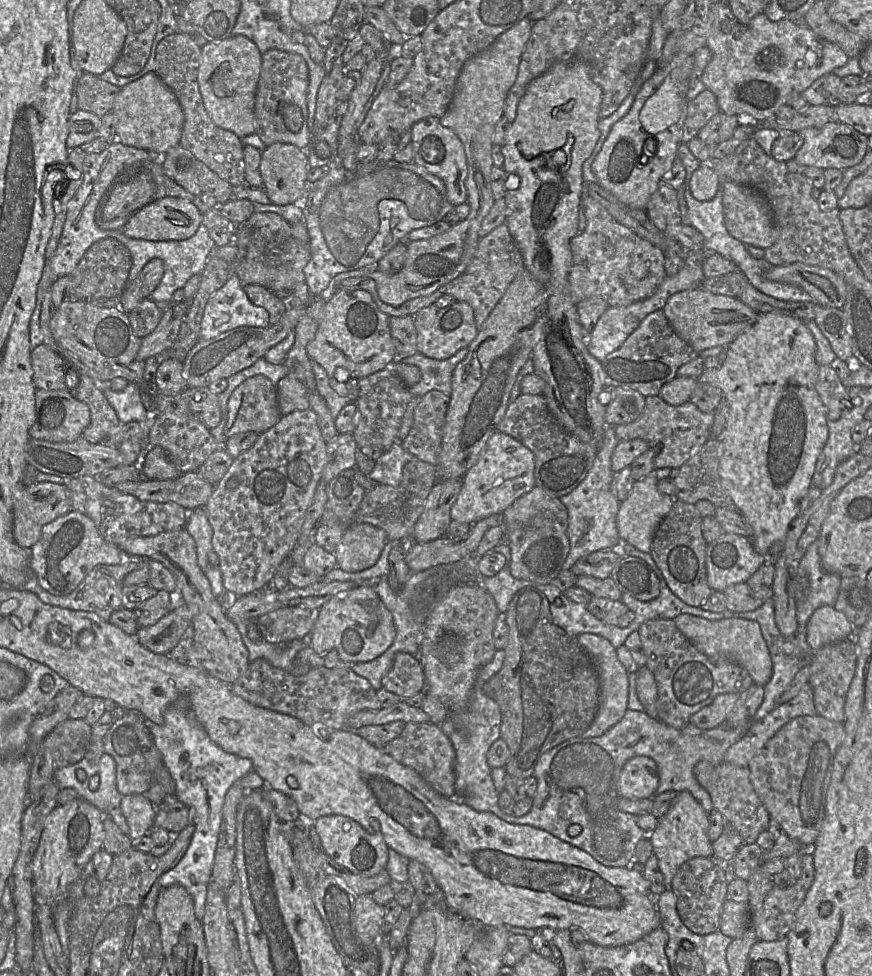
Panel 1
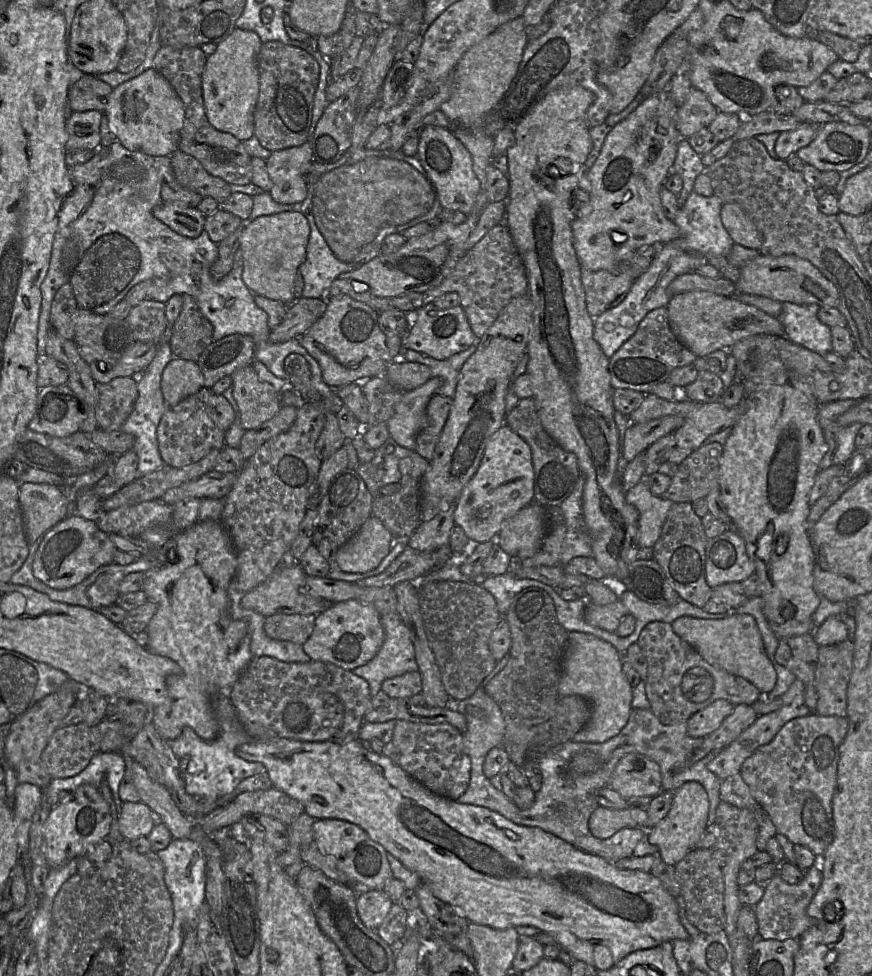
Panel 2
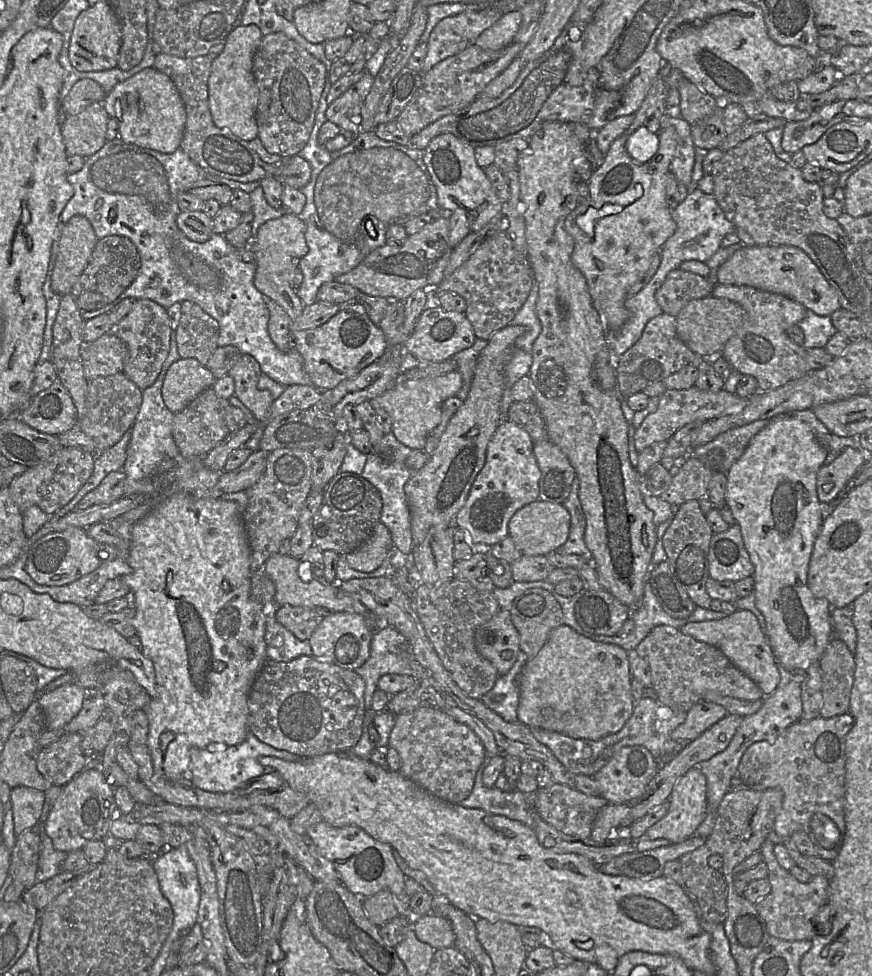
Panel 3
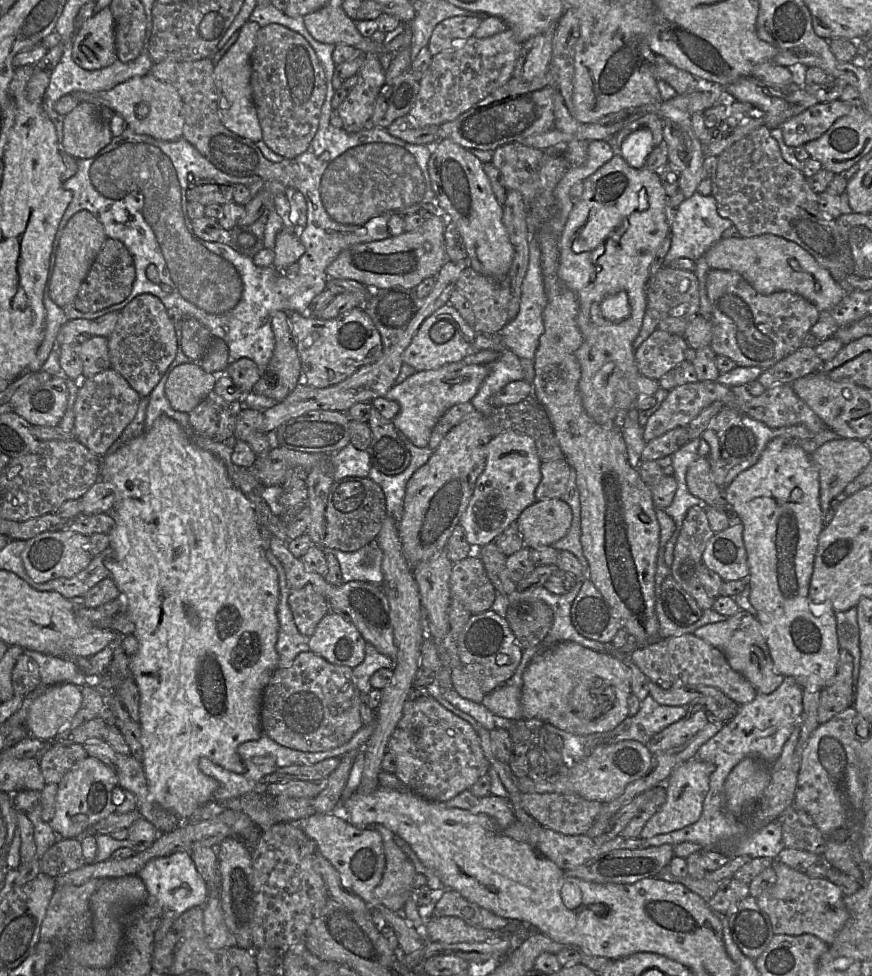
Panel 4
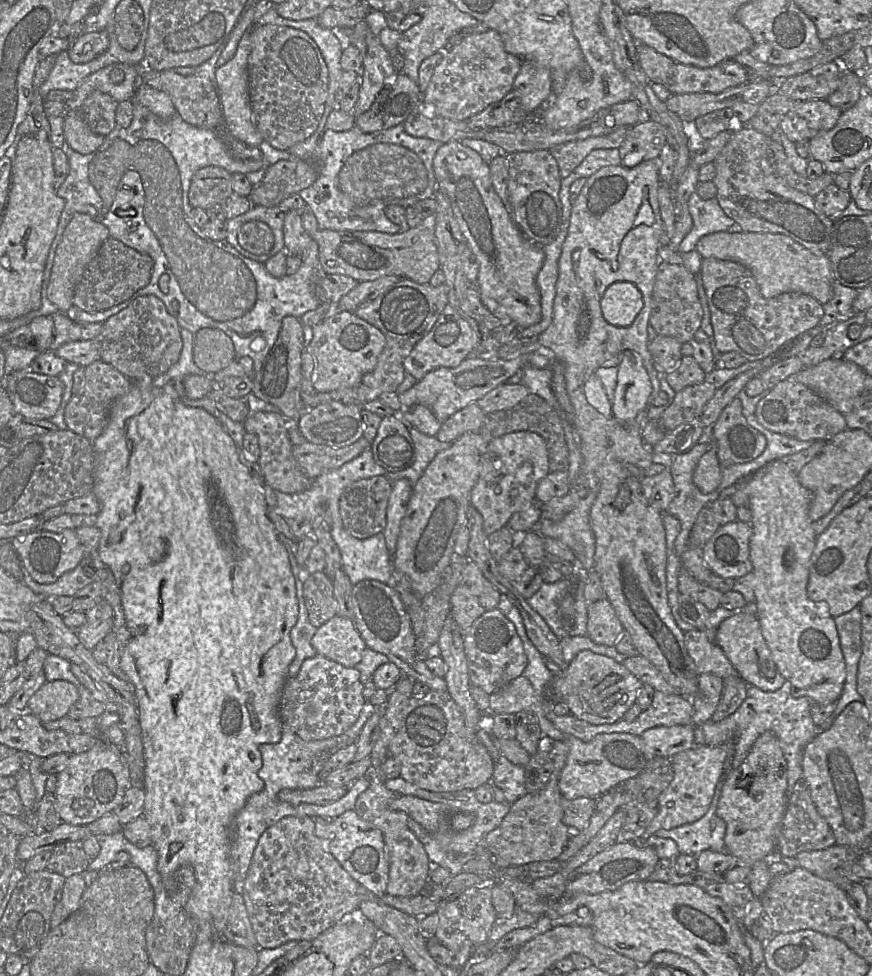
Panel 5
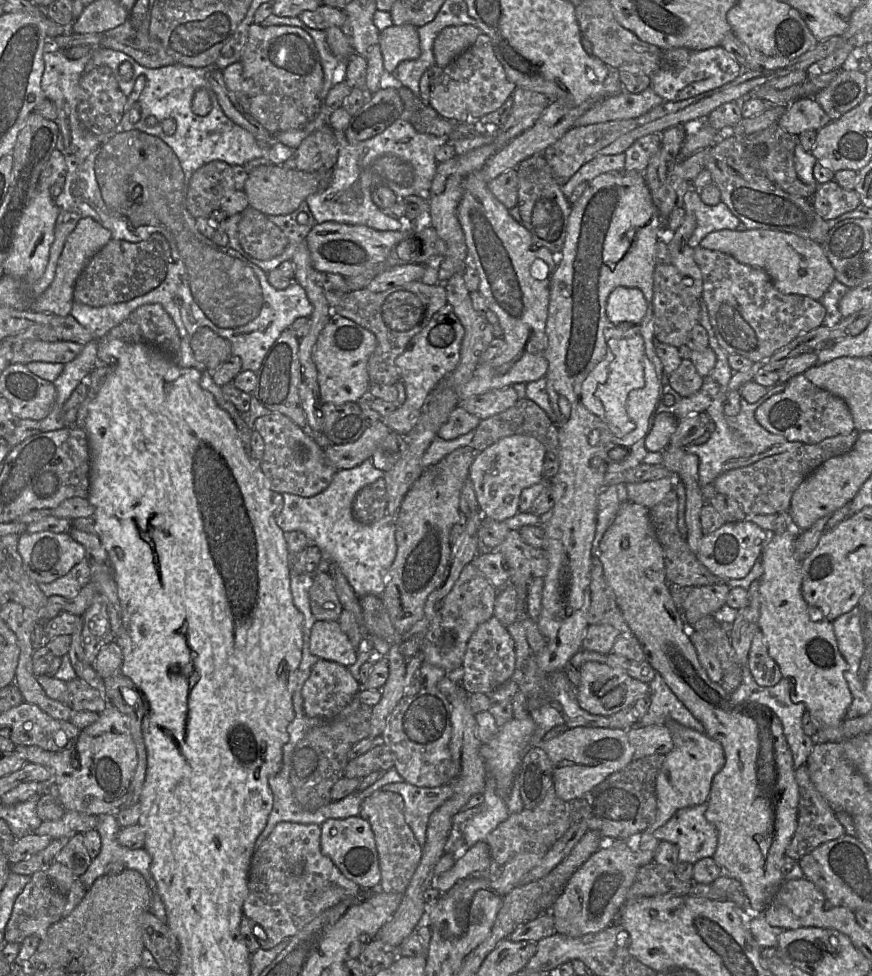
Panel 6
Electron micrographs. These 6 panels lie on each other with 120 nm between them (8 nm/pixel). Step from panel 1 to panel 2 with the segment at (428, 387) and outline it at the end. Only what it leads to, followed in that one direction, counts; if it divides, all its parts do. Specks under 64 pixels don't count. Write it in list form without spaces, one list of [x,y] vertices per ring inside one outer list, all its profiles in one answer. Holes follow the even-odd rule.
[[[477,344],[470,346],[465,351],[455,354],[445,360],[437,360],[411,349],[404,349],[401,360],[405,362],[417,362],[428,366],[432,377],[442,380],[441,387],[436,394],[453,398],[459,378],[459,373],[466,360],[475,353]]]

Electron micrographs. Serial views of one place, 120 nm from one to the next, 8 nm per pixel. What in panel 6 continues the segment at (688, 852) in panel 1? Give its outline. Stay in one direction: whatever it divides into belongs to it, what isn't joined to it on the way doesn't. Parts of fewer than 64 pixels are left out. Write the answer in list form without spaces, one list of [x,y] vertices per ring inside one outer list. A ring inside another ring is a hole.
[[[673,720],[668,721],[665,725],[670,731],[674,746],[665,755],[656,777],[657,811],[655,820],[636,838],[615,840],[632,843],[639,867],[654,862],[654,854],[660,841],[654,837],[653,832],[663,826],[678,810],[706,802],[712,780],[725,764],[725,755],[721,744],[707,734],[697,732]]]

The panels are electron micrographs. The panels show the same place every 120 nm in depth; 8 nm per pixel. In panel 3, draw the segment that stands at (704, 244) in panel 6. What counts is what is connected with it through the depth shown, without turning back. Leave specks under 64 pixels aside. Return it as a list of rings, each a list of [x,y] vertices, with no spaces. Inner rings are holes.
[[[735,228],[734,232],[743,246],[719,267],[718,284],[750,286],[758,290],[780,294],[800,303],[807,311],[820,316],[830,316],[841,308],[835,289],[803,250],[787,245],[758,246],[755,245],[754,239],[746,230]]]

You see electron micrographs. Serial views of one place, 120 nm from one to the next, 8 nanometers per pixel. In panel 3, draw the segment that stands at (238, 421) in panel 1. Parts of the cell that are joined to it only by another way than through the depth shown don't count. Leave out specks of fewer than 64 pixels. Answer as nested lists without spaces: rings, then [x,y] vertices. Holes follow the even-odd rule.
[[[249,354],[242,355],[228,374],[234,380],[235,396],[251,411],[257,423],[266,423],[269,418],[271,406],[275,400],[268,390],[260,390],[257,386],[259,377],[262,374],[261,367],[257,360]]]

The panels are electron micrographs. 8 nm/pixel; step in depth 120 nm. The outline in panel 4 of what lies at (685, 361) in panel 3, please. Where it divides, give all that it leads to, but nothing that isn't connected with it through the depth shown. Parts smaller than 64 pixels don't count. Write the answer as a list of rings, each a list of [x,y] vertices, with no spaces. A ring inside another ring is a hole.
[[[657,328],[635,350],[637,368],[643,376],[658,381],[685,360],[687,348],[683,337]]]

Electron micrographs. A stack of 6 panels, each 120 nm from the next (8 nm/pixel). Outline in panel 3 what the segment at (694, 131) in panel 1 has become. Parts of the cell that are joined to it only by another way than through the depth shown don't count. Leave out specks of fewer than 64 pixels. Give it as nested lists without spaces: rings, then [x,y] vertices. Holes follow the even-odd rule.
[[[684,78],[679,84],[679,116],[690,125],[711,115],[717,109],[715,98]]]

